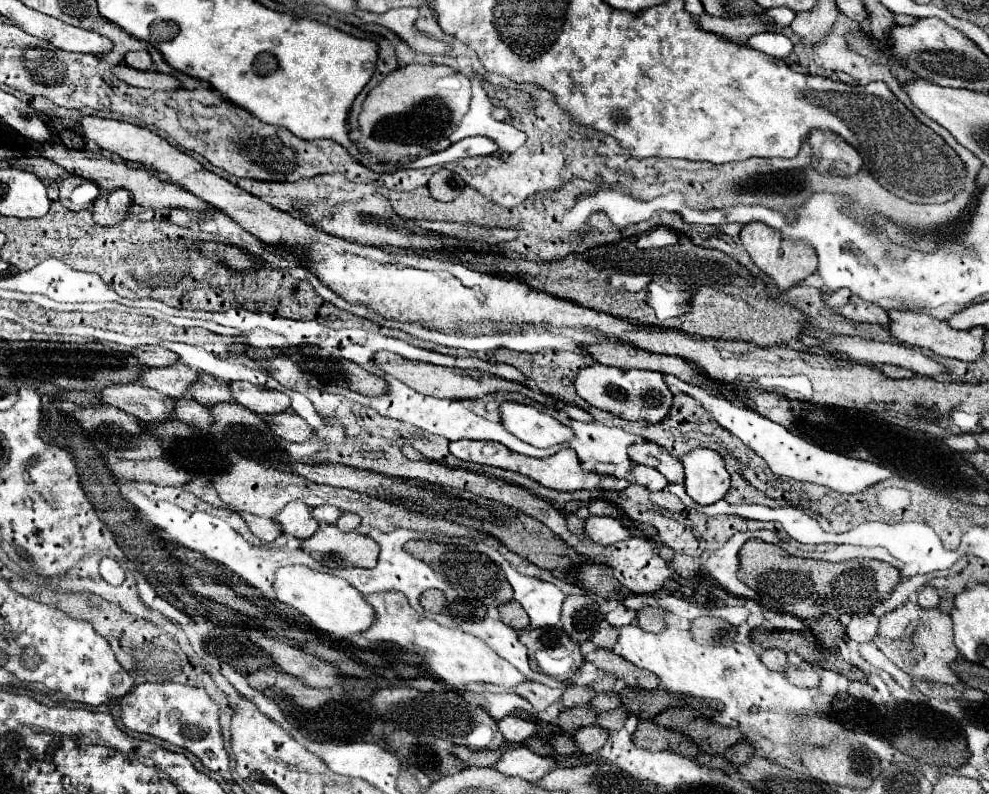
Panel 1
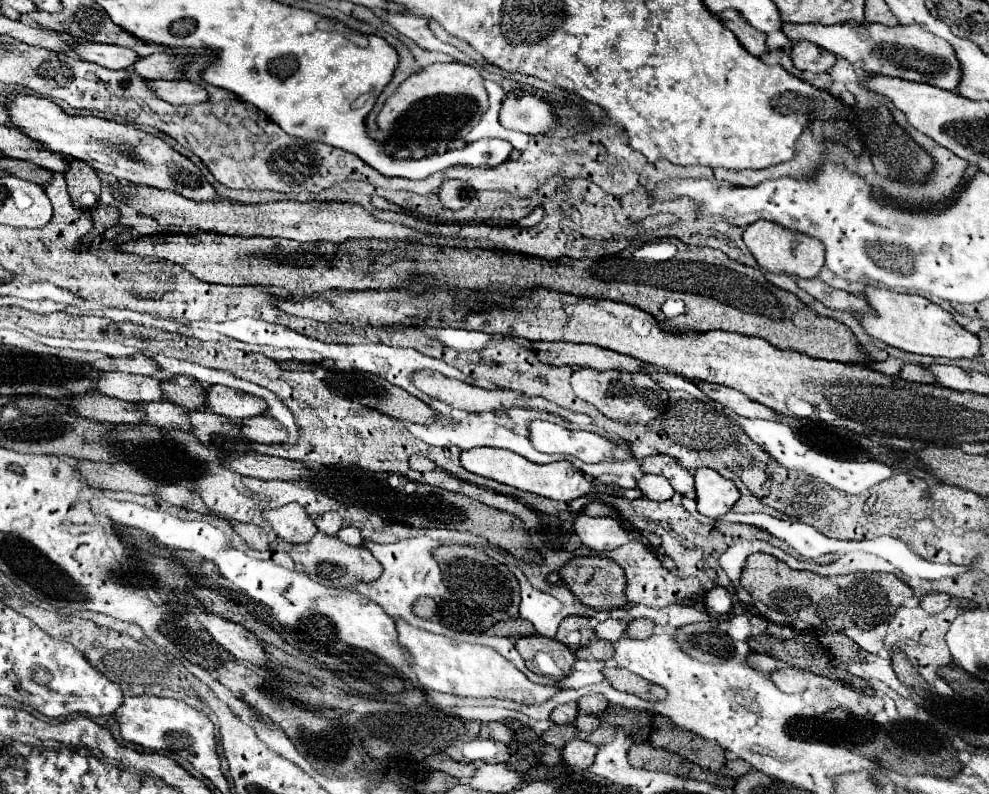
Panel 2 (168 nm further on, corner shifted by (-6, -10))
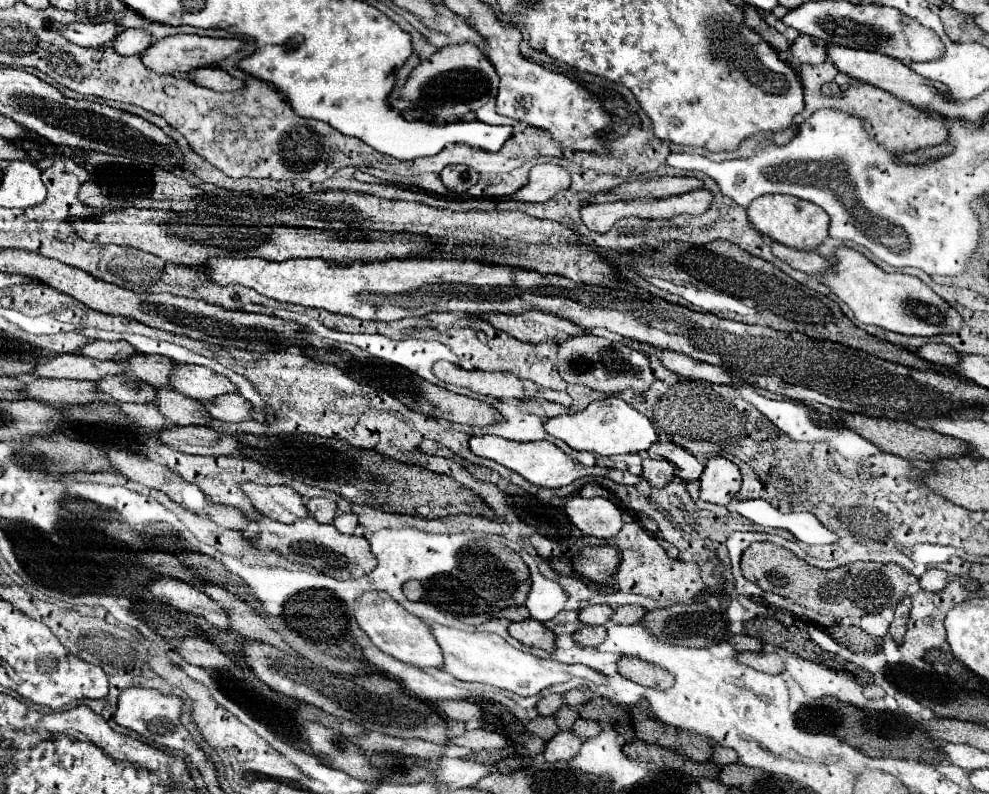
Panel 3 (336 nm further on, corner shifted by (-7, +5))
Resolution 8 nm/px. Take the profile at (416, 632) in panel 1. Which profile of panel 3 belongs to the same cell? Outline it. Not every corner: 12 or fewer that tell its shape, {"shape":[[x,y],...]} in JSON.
{"shape":[[430,625],[442,671],[522,697],[590,667],[538,659],[496,633]]}

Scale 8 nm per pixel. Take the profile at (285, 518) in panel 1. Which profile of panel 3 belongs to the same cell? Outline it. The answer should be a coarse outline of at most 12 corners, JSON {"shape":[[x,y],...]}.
{"shape":[[242,483],[258,513],[294,523],[308,517],[304,499],[288,485]]}

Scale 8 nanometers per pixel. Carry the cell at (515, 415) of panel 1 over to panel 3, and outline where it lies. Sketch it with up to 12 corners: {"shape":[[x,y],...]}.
{"shape":[[620,397],[544,421],[548,435],[604,457],[648,451],[652,421]]}

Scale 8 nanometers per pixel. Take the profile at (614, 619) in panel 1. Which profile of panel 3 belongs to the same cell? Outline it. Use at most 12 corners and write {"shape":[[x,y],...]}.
{"shape":[[590,605],[580,611],[586,625],[606,625],[614,609]]}

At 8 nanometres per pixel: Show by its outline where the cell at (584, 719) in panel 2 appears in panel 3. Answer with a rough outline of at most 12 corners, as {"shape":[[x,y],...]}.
{"shape":[[564,705],[554,717],[566,731],[580,715],[574,707]]}

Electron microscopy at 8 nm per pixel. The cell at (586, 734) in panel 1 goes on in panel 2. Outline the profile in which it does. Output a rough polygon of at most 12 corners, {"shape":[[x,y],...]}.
{"shape":[[571,740],[561,758],[567,766],[589,768],[595,760],[597,746]]}

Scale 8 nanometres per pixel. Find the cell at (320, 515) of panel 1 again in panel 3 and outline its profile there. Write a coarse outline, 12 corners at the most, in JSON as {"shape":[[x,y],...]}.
{"shape":[[326,497],[308,499],[310,515],[320,523],[332,523],[338,511]]}

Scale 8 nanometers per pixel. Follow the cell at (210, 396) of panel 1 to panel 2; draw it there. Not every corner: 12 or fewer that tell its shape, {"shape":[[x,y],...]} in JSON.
{"shape":[[187,376],[161,382],[165,398],[187,410],[205,410],[203,386]]}

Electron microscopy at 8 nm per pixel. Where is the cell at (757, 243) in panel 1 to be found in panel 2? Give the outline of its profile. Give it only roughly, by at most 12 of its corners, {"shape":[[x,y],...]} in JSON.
{"shape":[[769,220],[743,240],[769,272],[815,278],[825,264],[821,240]]}

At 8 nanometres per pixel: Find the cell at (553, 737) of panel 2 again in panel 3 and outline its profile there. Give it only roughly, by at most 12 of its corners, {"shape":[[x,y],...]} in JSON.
{"shape":[[554,717],[528,721],[528,733],[552,739],[560,731]]}

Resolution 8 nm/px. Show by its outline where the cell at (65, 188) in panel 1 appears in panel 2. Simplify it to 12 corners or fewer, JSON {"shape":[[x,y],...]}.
{"shape":[[79,160],[69,162],[65,180],[79,208],[83,192],[101,192],[97,172]]}

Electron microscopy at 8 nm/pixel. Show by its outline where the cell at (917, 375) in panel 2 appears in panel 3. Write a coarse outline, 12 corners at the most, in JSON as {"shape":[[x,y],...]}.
{"shape":[[938,343],[916,351],[932,365],[956,367],[960,355]]}

